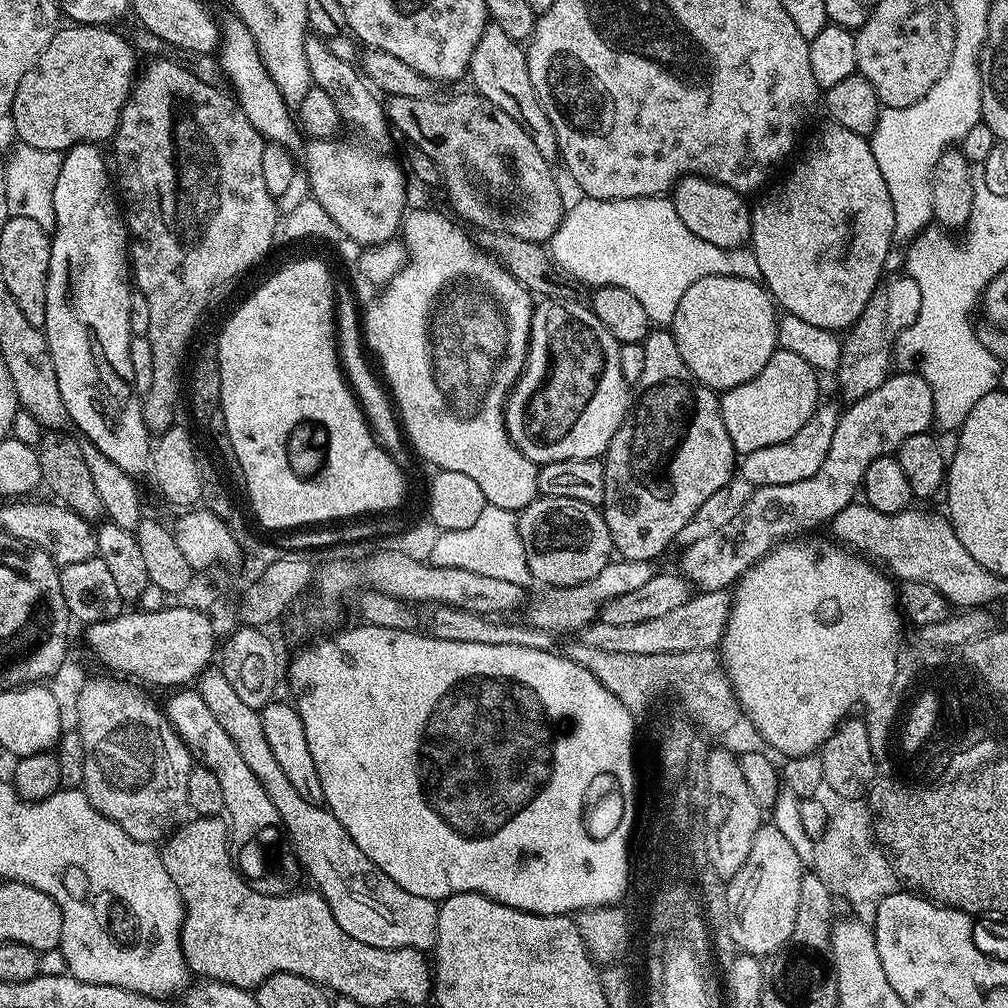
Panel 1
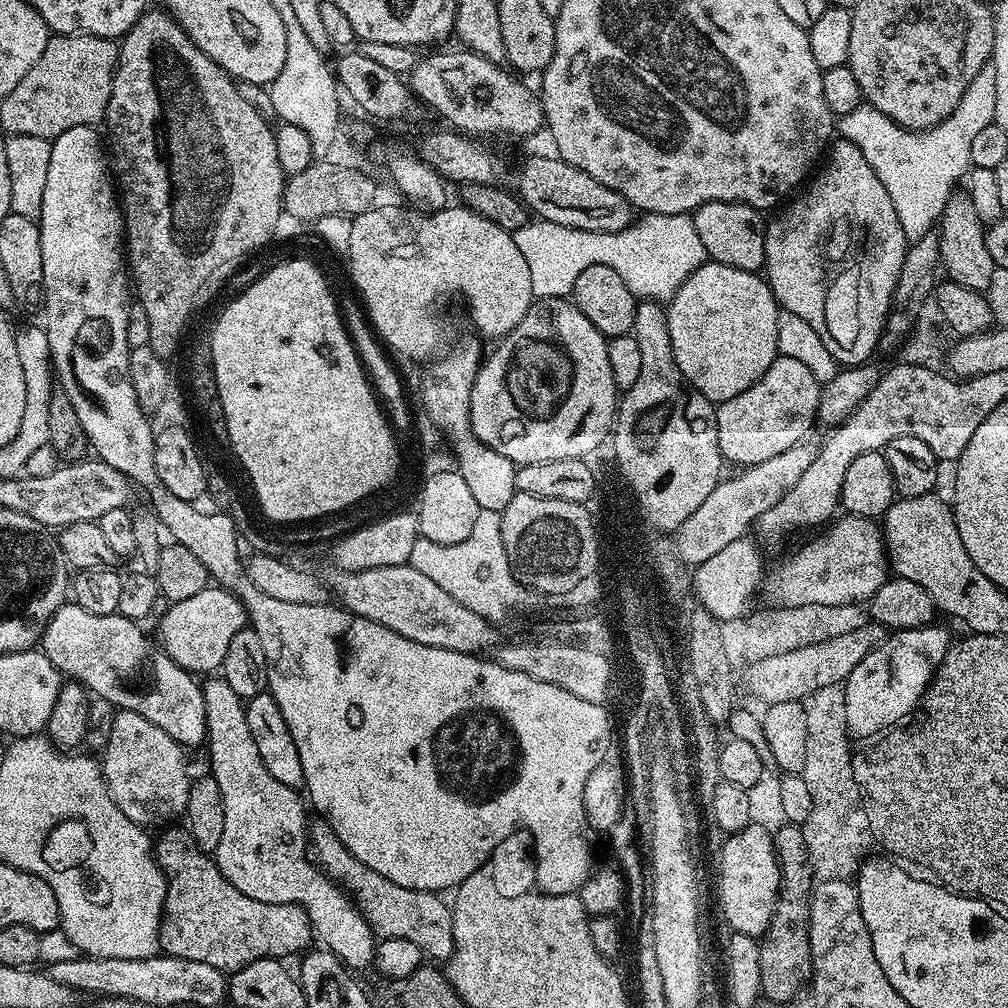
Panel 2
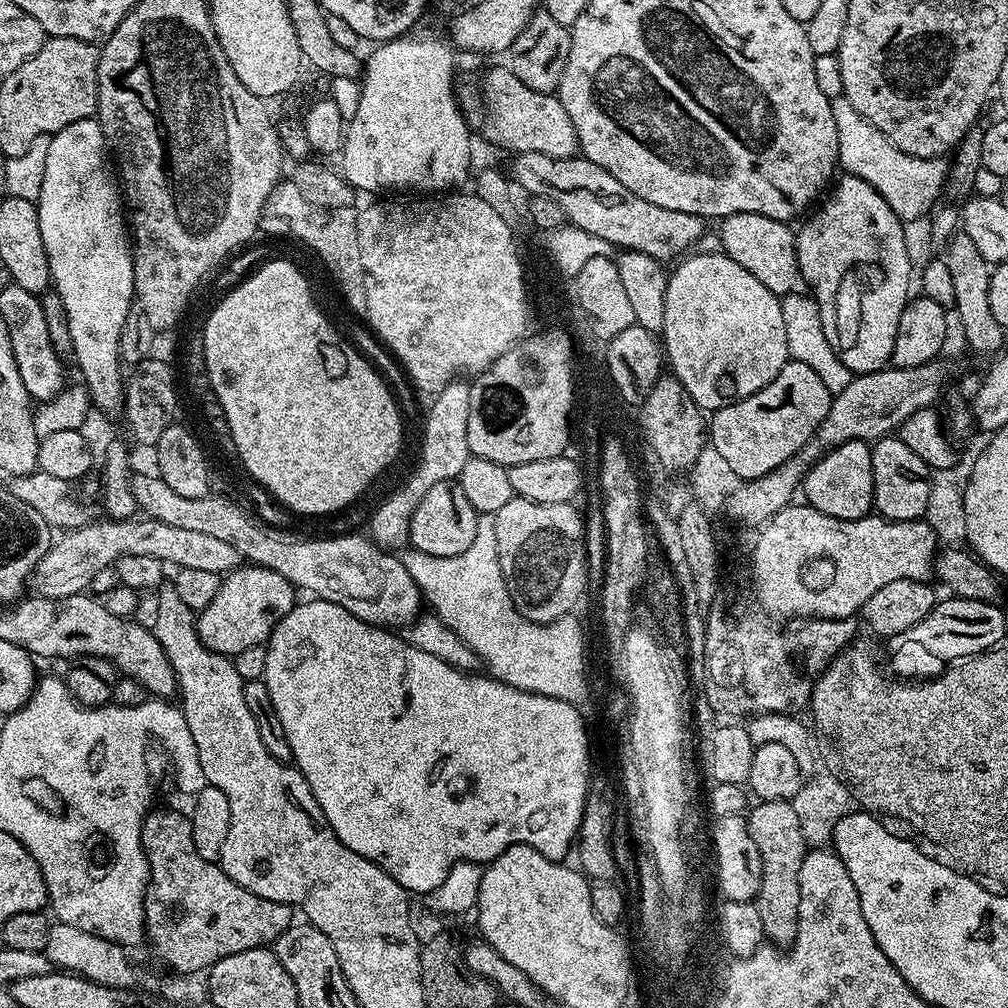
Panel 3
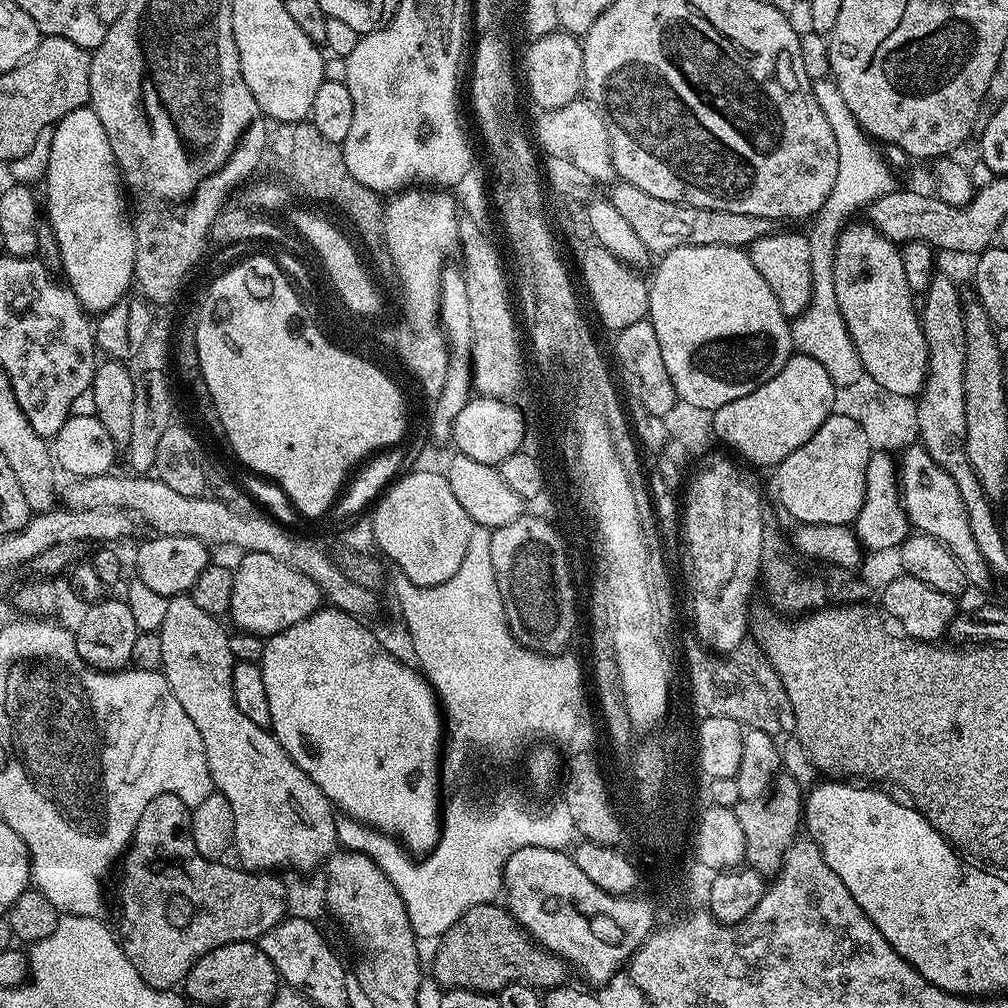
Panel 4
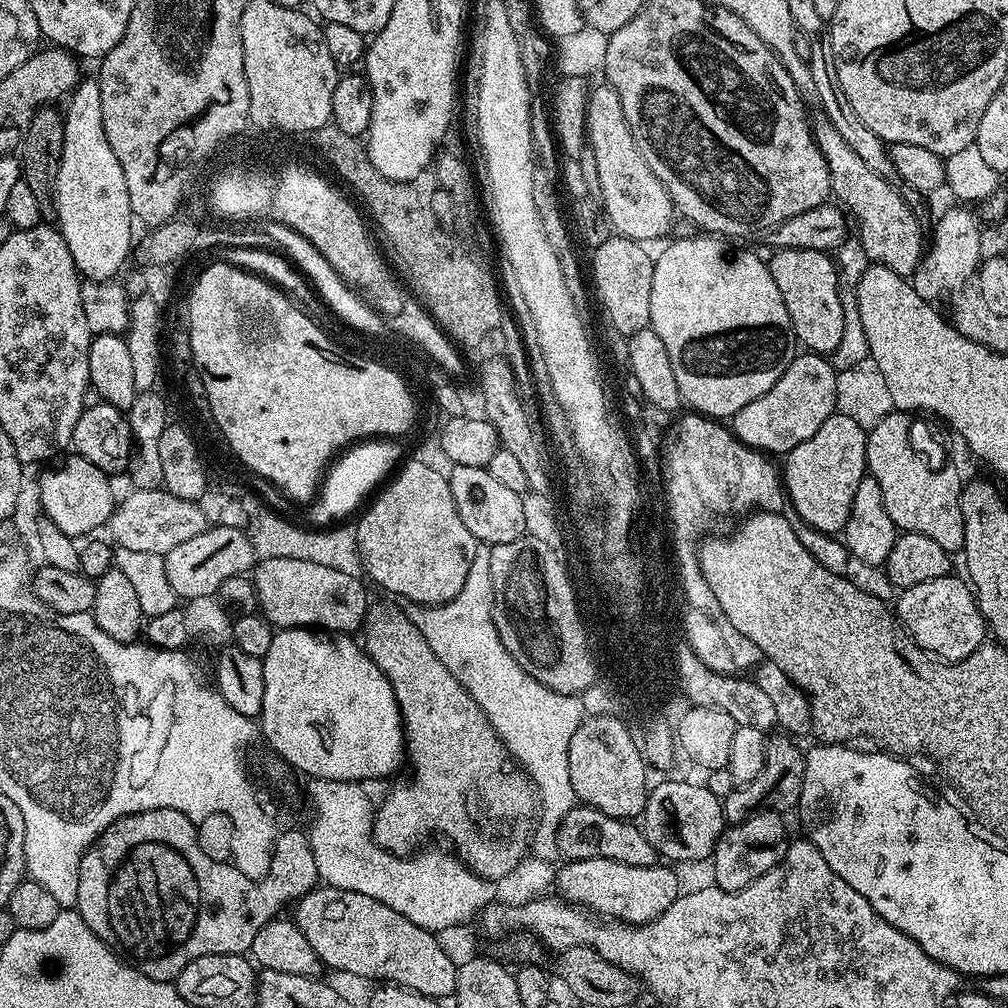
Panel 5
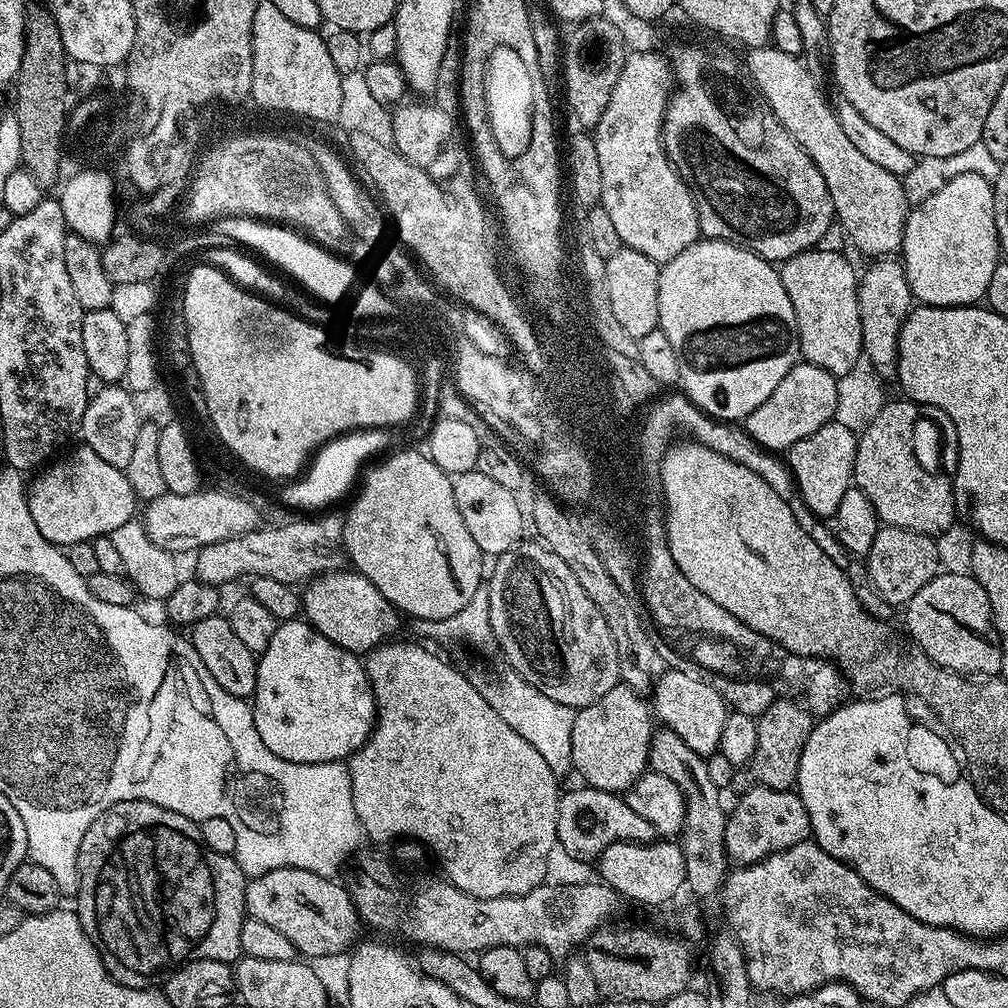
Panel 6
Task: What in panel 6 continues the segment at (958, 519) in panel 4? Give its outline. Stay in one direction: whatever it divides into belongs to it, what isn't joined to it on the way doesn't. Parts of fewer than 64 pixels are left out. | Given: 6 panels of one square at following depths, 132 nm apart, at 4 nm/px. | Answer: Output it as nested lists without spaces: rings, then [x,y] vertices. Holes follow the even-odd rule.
[[[907,398],[899,399],[889,399],[877,417],[859,433],[852,478],[855,487],[860,488],[862,494],[866,494],[866,498],[870,498],[870,506],[874,506],[876,517],[880,519],[881,525],[914,530],[936,538],[958,520],[952,481],[947,475],[944,477],[944,474],[927,473],[918,464],[912,441],[914,424],[922,416],[922,412],[916,401]]]

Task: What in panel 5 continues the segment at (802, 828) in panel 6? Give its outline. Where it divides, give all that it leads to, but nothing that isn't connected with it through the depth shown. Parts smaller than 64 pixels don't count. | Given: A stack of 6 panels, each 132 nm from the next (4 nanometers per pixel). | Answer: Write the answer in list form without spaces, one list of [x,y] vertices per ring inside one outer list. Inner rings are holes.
[[[761,810],[752,813],[741,824],[725,827],[710,857],[716,879],[715,887],[724,892],[737,892],[770,871],[786,854],[790,843],[784,819],[785,817],[775,810]]]

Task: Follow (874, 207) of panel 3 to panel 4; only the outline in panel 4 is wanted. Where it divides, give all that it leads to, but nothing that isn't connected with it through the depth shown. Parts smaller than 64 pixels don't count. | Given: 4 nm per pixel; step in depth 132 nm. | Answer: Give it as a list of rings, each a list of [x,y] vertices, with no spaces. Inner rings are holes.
[[[867,222],[851,224],[836,237],[832,249],[834,294],[838,296],[838,310],[846,320],[850,338],[854,338],[854,346],[858,346],[858,358],[862,358],[864,375],[872,378],[891,396],[916,398],[921,393],[922,378],[927,374],[928,350],[923,326],[920,324],[917,301],[906,282],[906,270],[900,268],[900,248]]]

